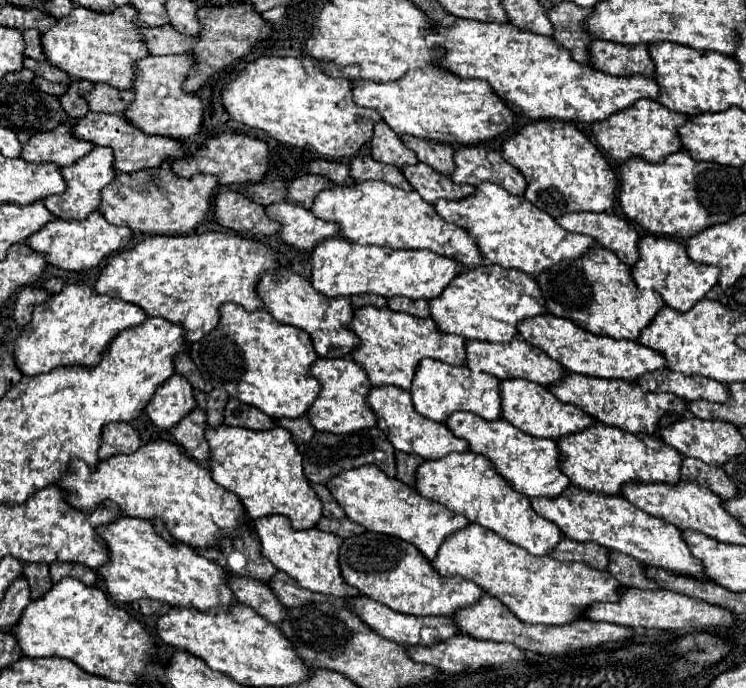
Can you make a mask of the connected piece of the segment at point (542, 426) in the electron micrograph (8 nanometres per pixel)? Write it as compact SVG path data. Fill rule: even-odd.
M503 380L501 382L501 402L503 402L503 418L511 422L515 428L519 428L525 434L537 436L537 438L551 438L559 440L569 434L577 434L583 428L591 428L597 420L587 416L581 408L573 404L565 404L557 400L549 388L539 386L531 380Z

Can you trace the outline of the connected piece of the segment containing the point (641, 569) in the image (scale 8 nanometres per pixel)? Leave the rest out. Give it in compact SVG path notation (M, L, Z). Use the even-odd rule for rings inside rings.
M611 552L609 558L611 558L609 574L615 576L623 586L655 590L653 580L645 576L645 566L639 564L635 558L631 558L627 554L621 554L621 552Z

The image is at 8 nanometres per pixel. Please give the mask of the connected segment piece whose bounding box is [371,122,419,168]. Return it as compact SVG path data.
M385 122L375 124L375 134L373 134L373 140L371 140L371 154L373 154L375 160L379 160L383 164L393 164L397 168L419 162L415 152L411 152L401 142L397 132L387 128Z

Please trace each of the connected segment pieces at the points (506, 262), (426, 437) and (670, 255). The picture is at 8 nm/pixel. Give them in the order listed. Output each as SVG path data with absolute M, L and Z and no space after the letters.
M491 182L479 184L473 196L455 202L439 200L435 210L443 216L443 220L467 228L475 236L487 260L503 268L519 268L531 276L539 276L539 272L545 272L561 260L579 260L579 256L595 246L591 236L567 232L555 222L553 216L541 208L535 208L527 198L511 196L507 190Z
M379 386L369 394L369 404L377 414L377 426L387 434L395 450L417 454L423 460L439 460L451 452L467 452L469 444L463 438L457 438L443 422L431 422L425 416L419 416L413 408L411 394L399 386Z
M651 234L639 240L639 264L635 264L631 272L639 288L659 292L665 304L679 312L691 310L701 298L705 298L705 294L717 284L719 278L719 268L693 262L687 256L687 248L683 242L671 240L669 236L651 236Z

